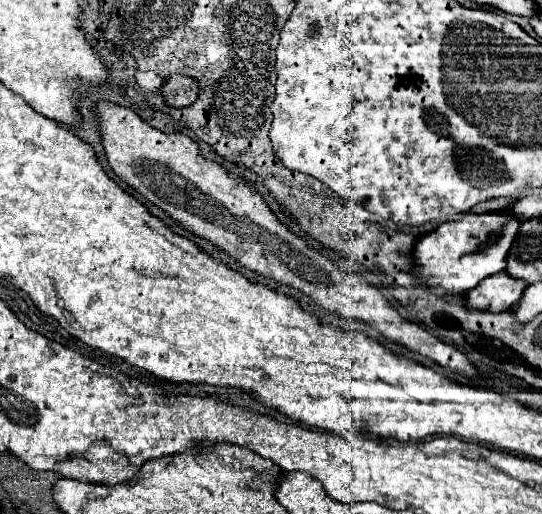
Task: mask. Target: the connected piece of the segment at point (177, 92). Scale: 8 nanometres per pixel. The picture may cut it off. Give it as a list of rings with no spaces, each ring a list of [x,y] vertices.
[[[169,75],[161,87],[161,97],[169,107],[187,107],[197,99],[197,81],[185,75]]]

